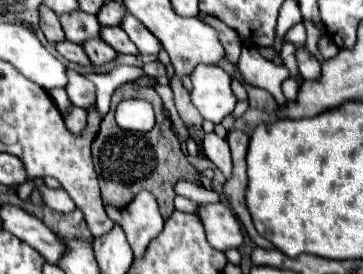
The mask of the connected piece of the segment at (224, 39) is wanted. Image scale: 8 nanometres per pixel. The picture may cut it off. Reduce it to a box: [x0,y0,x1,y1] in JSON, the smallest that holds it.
[204,16,242,64]

